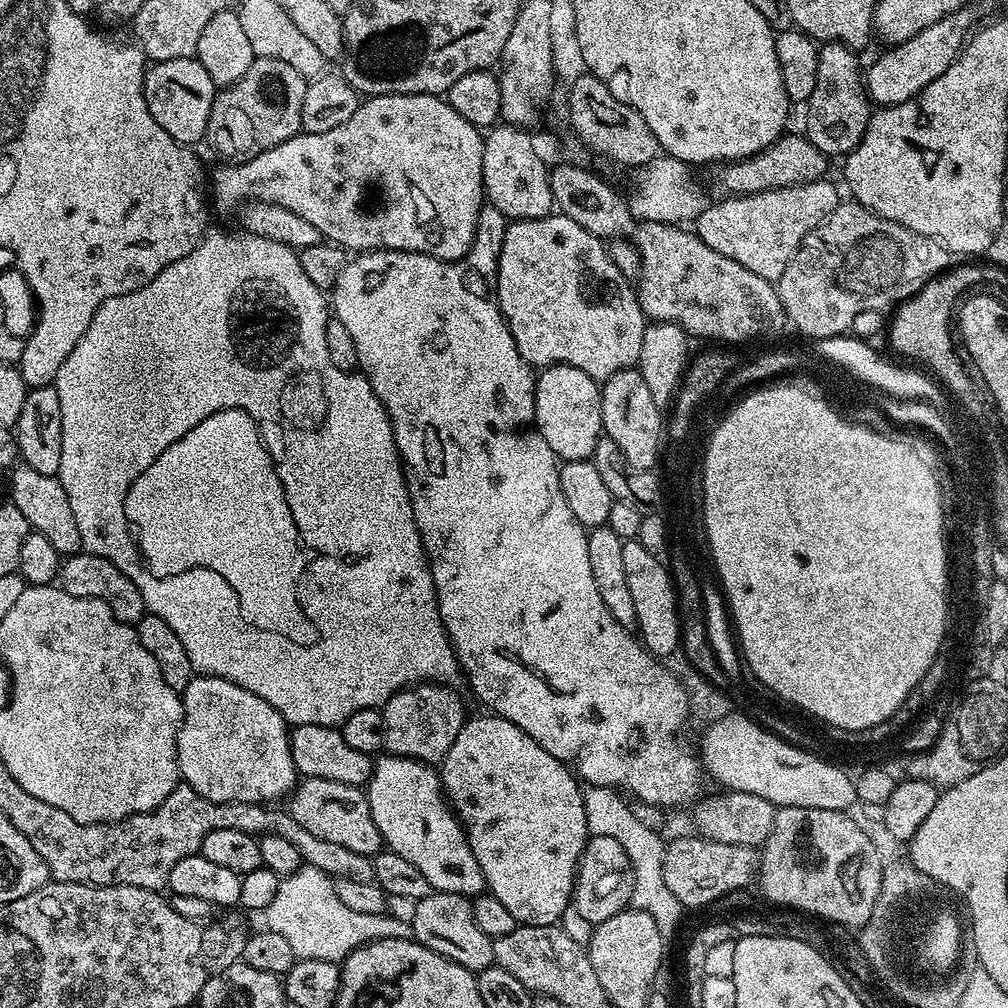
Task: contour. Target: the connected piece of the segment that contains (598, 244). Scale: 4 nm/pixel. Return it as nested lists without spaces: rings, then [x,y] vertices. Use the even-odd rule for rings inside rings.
[[[553,214],[537,220],[514,220],[509,223],[506,238],[502,242],[502,250],[500,251],[494,295],[500,304],[510,334],[514,338],[514,346],[518,346],[518,354],[522,354],[522,358],[526,363],[532,365],[533,369],[543,370],[551,368],[553,364],[565,364],[582,370],[582,374],[586,374],[594,381],[603,382],[609,380],[614,374],[618,374],[618,370],[635,368],[640,363],[642,334],[646,327],[646,317],[640,308],[635,287],[628,278],[623,276],[622,270],[618,270],[614,262],[611,261],[605,241],[599,236],[590,234],[590,230],[582,230],[582,226],[578,226],[578,222],[574,222],[569,216]]]

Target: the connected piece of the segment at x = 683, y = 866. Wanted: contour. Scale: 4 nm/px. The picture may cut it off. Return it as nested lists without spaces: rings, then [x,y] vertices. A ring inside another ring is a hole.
[[[699,834],[669,839],[664,850],[662,878],[670,886],[670,894],[678,898],[685,909],[700,908],[703,904],[712,904],[719,896],[732,892],[735,888],[744,888],[753,883],[758,872],[758,856],[752,848],[730,846],[726,842],[705,840]]]

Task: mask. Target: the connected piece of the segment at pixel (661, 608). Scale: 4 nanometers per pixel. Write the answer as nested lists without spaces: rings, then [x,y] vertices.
[[[625,540],[622,546],[622,563],[626,569],[626,583],[630,585],[630,595],[634,598],[636,615],[635,631],[638,639],[653,656],[665,658],[681,647],[680,643],[680,605],[676,594],[673,573],[668,572],[665,561],[650,554],[646,546],[638,541]]]

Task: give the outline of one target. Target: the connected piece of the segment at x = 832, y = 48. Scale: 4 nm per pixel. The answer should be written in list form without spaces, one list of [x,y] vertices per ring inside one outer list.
[[[828,42],[816,53],[816,77],[814,94],[806,101],[808,113],[804,116],[803,135],[818,150],[829,158],[843,158],[858,146],[866,130],[873,109],[866,91],[866,80],[862,75],[862,64],[856,61],[857,53],[847,44]]]

